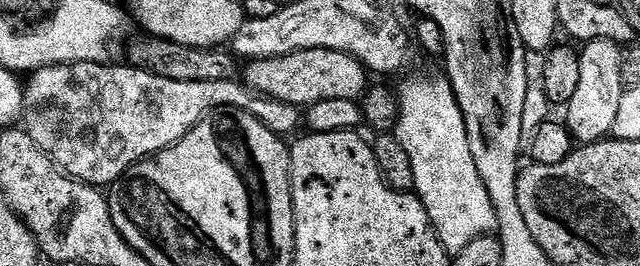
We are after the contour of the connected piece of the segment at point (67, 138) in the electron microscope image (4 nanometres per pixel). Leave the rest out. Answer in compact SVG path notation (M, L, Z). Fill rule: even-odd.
M78 62L68 66L46 66L30 75L23 87L21 122L27 134L33 136L33 144L37 144L37 148L41 148L41 152L52 158L66 174L96 188L110 187L132 166L177 144L202 118L216 110L245 110L254 118L259 118L265 128L280 136L288 136L301 126L300 107L264 98L262 94L248 90L239 80L181 84L181 80L165 80L165 76L150 74L148 70L137 70L130 64L115 65L119 64Z

